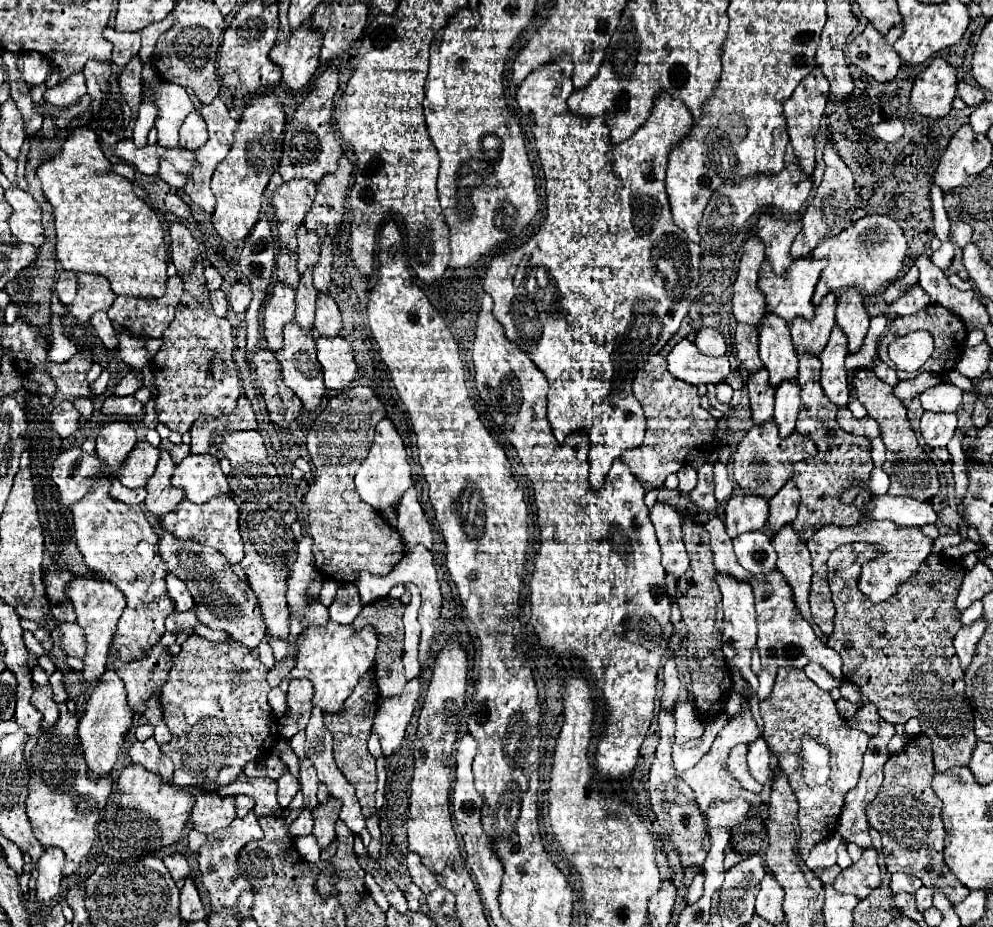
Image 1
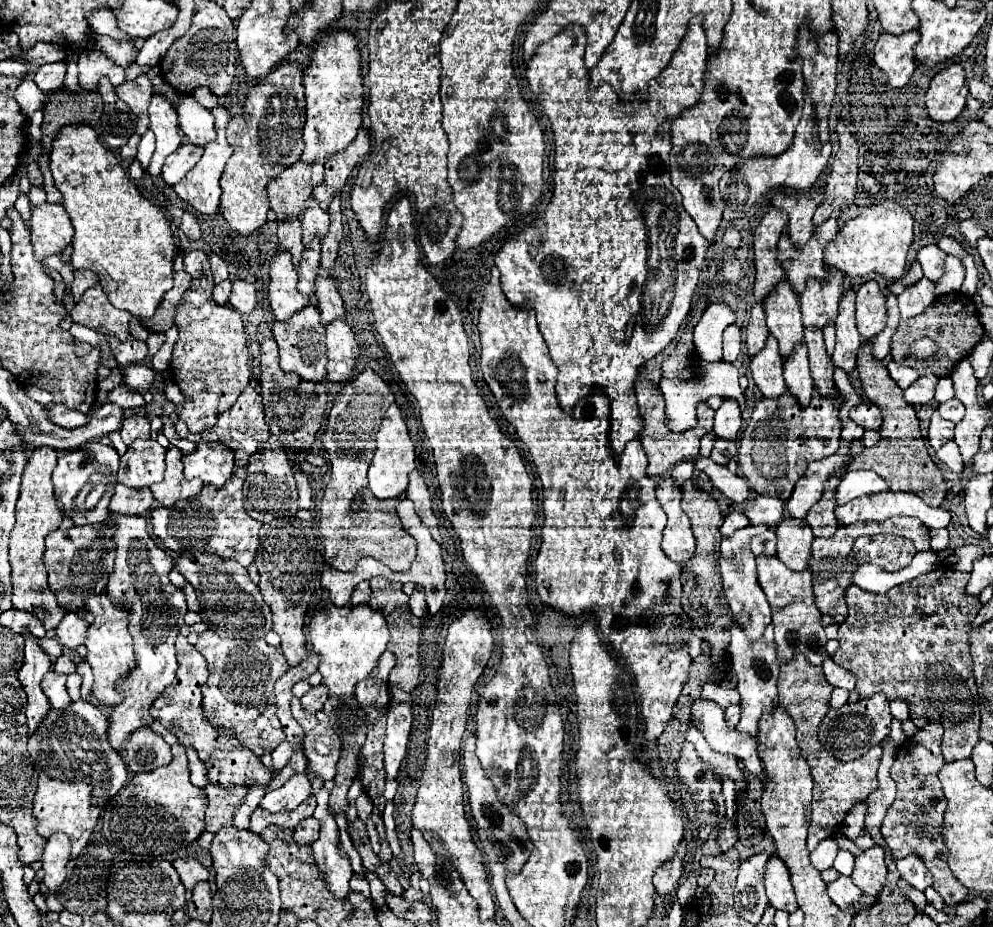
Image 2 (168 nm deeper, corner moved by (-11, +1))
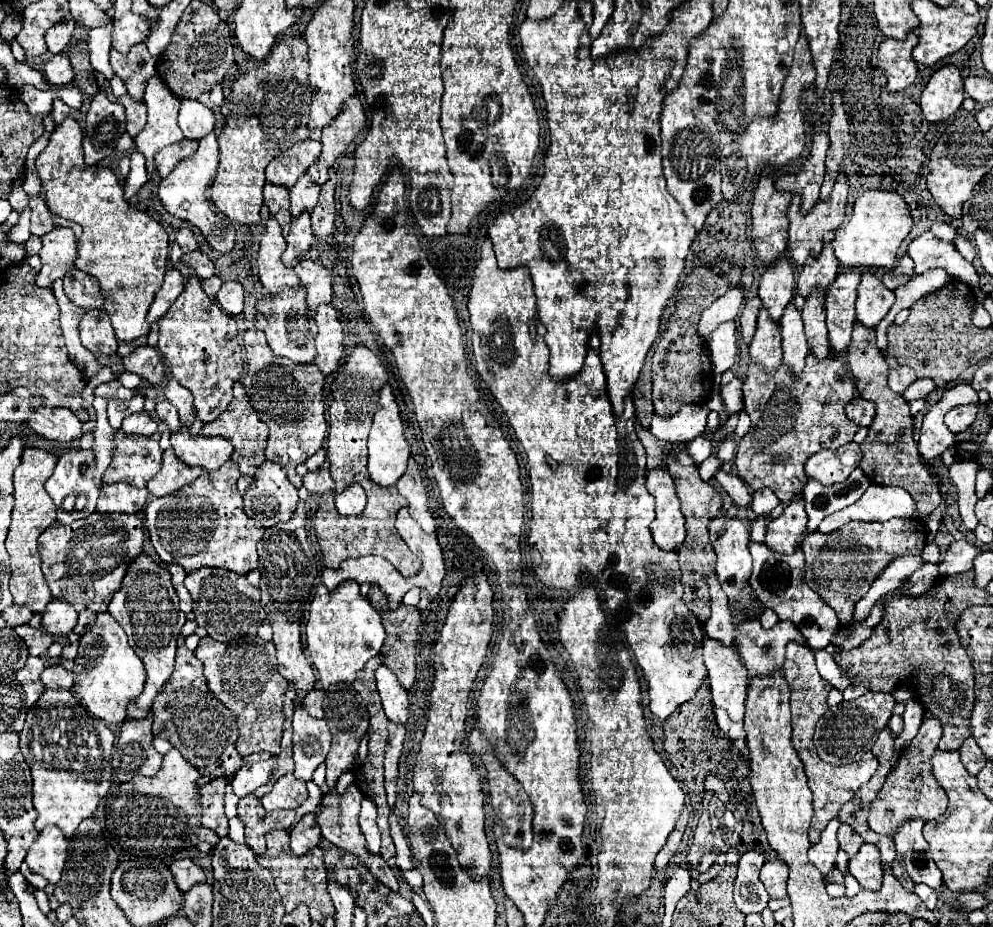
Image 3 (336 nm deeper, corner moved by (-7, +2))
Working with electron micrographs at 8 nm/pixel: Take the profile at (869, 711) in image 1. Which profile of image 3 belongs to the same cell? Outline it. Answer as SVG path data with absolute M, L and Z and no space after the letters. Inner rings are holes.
M867 691L859 699L843 701L837 707L831 707L817 721L817 731L813 737L819 757L823 761L835 763L835 765L861 759L875 745L879 731L883 731L887 727L889 717L893 715L893 707L895 707L895 699L891 693L875 693L875 691Z

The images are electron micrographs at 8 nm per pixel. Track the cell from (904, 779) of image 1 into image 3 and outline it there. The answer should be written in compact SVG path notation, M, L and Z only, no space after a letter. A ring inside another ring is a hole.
M929 711L923 717L921 729L917 733L917 737L911 741L909 749L905 749L899 757L897 767L887 775L879 795L873 799L871 803L871 811L869 811L869 827L875 833L893 837L895 829L909 821L909 819L923 819L923 821L931 821L937 819L945 813L947 809L947 795L943 791L943 787L937 783L933 771L931 771L931 755L937 749L937 743L941 739L943 727L941 721L937 717L933 717Z

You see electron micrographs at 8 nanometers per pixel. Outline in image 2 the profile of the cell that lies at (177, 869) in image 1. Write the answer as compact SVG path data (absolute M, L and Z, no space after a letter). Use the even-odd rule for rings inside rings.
M177 858L173 862L175 870L179 872L181 876L181 882L187 890L193 890L193 886L201 880L207 880L209 878L209 872L203 864L199 864L195 858Z

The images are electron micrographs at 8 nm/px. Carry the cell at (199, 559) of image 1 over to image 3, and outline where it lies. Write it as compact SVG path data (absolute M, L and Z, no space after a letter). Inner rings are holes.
M203 567L187 575L185 587L193 597L193 613L197 617L199 627L207 629L209 637L213 637L215 641L235 641L247 635L257 635L259 625L267 619L259 603L261 601L259 589L253 587L245 579L245 575Z

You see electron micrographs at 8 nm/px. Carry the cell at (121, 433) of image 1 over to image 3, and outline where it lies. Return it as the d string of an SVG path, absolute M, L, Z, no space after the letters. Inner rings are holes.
M139 411L139 413L133 413L133 415L125 417L121 429L125 433L141 433L141 435L149 437L157 431L157 421L153 421L145 411Z

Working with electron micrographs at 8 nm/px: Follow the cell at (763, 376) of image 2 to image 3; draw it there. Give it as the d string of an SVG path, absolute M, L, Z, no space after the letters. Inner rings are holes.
M761 307L757 319L757 333L749 345L749 355L753 363L763 365L767 371L775 371L781 365L781 329Z

